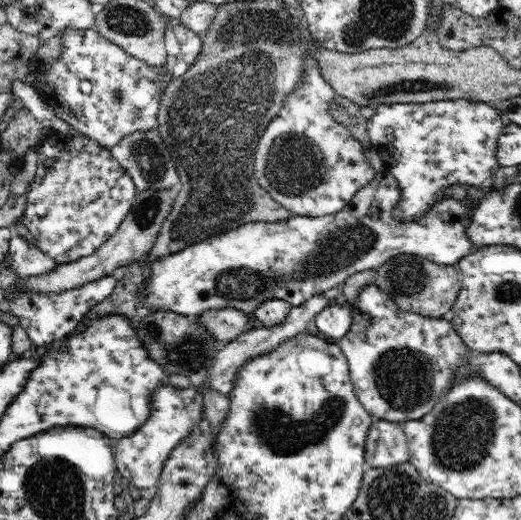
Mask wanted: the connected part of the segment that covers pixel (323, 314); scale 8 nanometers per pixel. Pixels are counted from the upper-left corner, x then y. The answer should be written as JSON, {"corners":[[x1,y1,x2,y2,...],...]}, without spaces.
{"corners":[[329,305,321,310,314,319,314,329,323,332,327,337,340,339,349,332,353,323,353,313,343,305]]}

